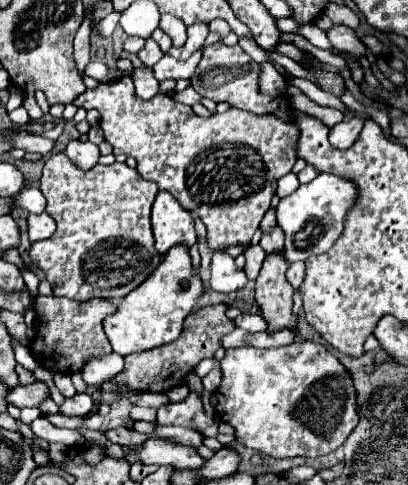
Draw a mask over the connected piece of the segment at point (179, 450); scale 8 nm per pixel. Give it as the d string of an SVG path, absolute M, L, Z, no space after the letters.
M147 439L139 451L139 461L143 465L169 465L173 469L183 469L199 467L199 463L203 463L203 457L199 457L193 447L169 441L165 443L161 439Z

